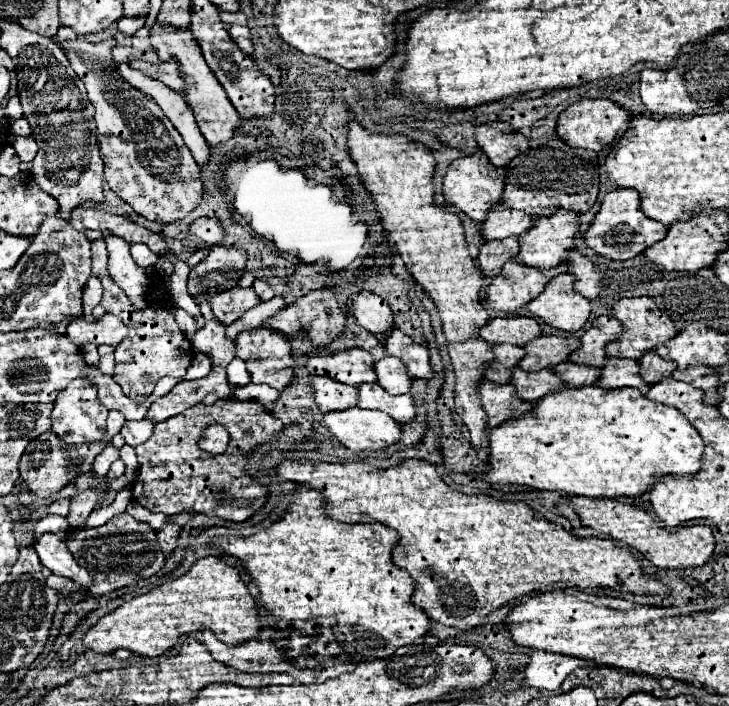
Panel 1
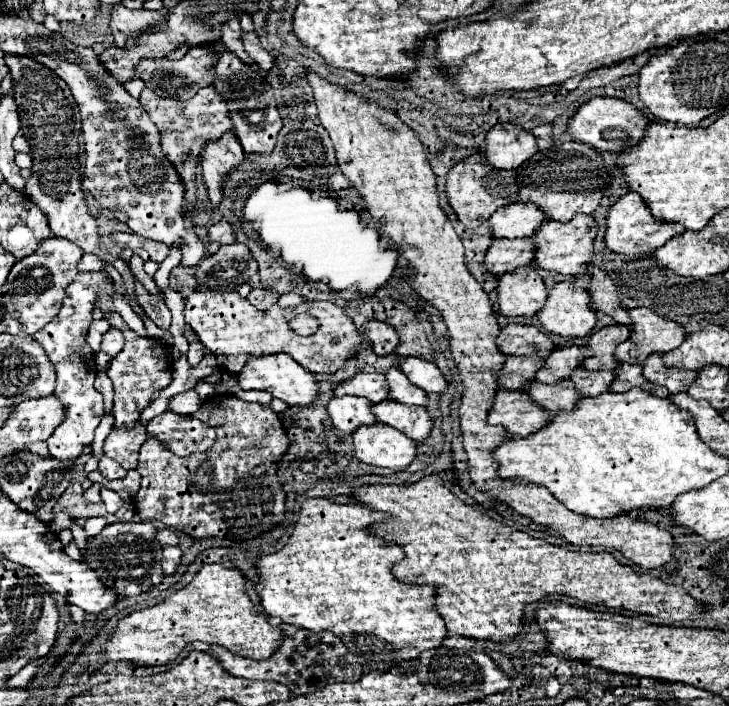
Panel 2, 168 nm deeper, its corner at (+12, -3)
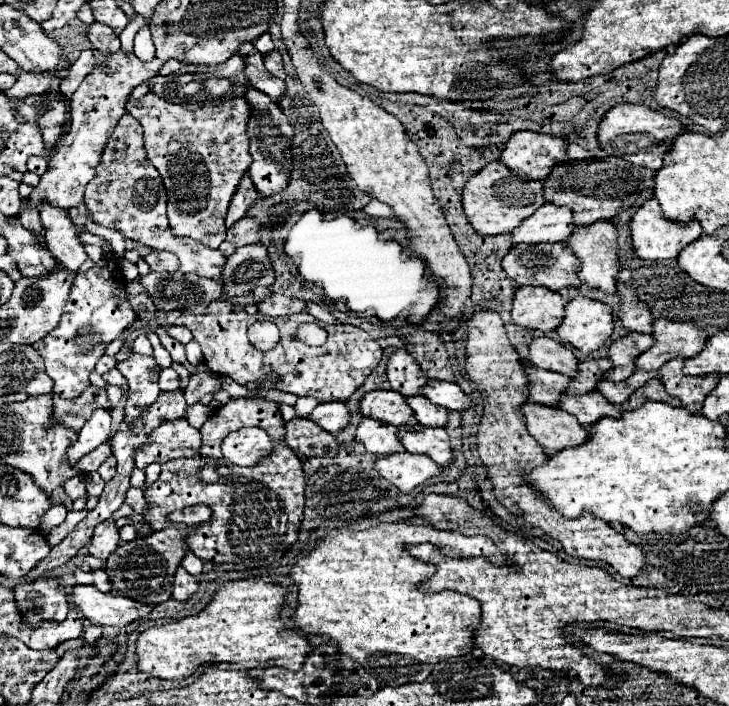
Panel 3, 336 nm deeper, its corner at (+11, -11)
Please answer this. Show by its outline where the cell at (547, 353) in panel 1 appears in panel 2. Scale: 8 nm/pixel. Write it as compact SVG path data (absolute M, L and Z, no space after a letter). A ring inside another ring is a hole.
M554 347L548 357L542 371L536 371L536 381L540 383L556 383L560 379L568 379L572 369L576 369L586 357L590 357L592 351L588 347Z

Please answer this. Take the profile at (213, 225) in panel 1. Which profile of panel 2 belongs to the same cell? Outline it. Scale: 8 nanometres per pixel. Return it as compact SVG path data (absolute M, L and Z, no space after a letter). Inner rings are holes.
M222 219L222 221L212 223L212 225L208 227L206 239L208 239L208 241L216 241L216 243L220 243L220 245L234 243L234 231L232 231L230 223L228 223L226 219Z

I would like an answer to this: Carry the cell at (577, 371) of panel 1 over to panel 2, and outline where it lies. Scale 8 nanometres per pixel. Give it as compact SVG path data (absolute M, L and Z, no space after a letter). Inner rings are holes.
M578 367L576 371L572 371L570 379L582 397L600 395L600 393L608 391L608 385L614 379L614 371L588 371L588 369Z

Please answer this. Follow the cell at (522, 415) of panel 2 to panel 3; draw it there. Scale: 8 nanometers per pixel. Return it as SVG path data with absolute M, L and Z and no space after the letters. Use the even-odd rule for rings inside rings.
M525 403L521 411L527 417L529 433L541 447L545 447L549 455L555 455L567 447L581 445L589 439L587 429L581 427L573 415L559 407Z

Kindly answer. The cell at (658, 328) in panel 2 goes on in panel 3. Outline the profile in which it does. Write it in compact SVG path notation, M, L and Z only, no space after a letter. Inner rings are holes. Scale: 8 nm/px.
M669 319L653 321L653 337L655 345L637 357L637 369L653 371L675 357L691 359L699 355L707 343L707 333L693 323L677 323Z

